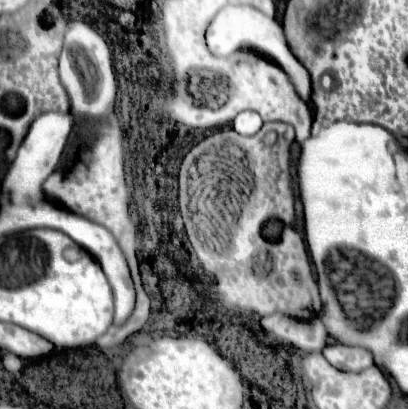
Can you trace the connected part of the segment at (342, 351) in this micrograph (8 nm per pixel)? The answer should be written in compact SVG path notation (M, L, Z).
M332 344L332 346L326 346L322 354L334 368L344 372L362 372L374 364L372 354L368 354L368 350L364 348Z

